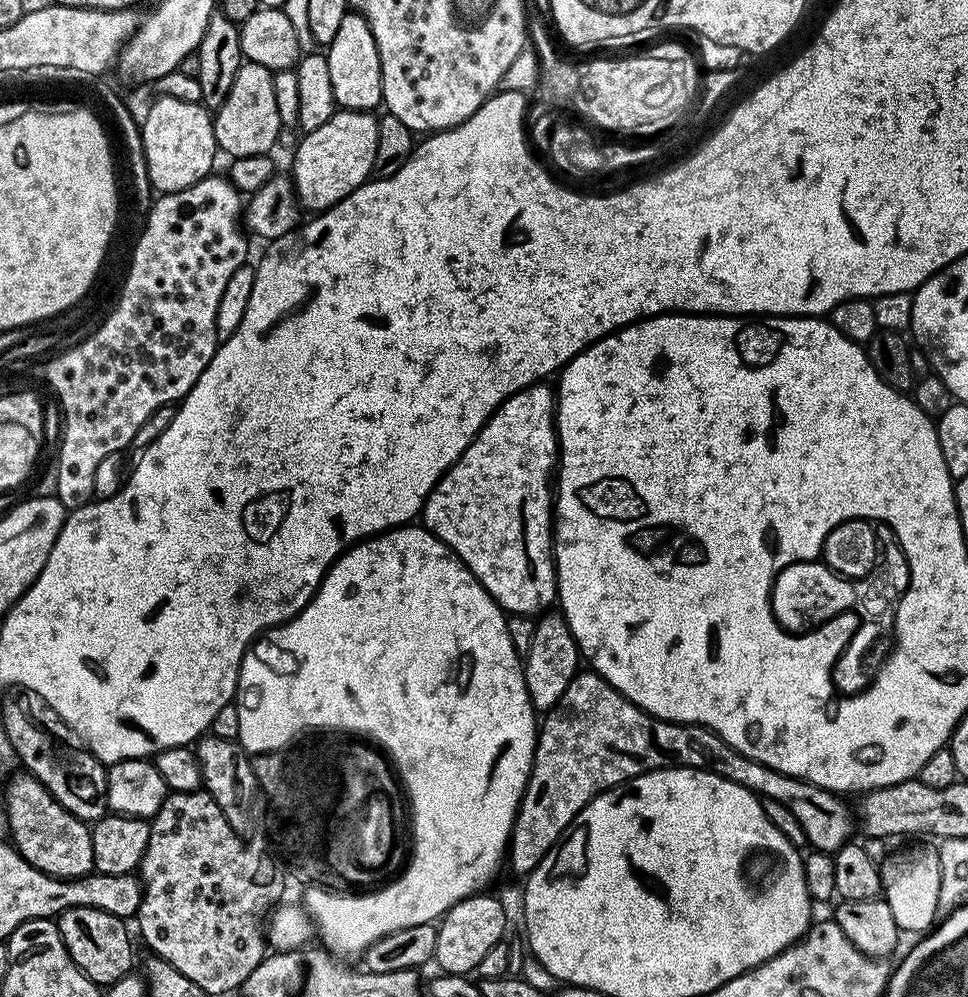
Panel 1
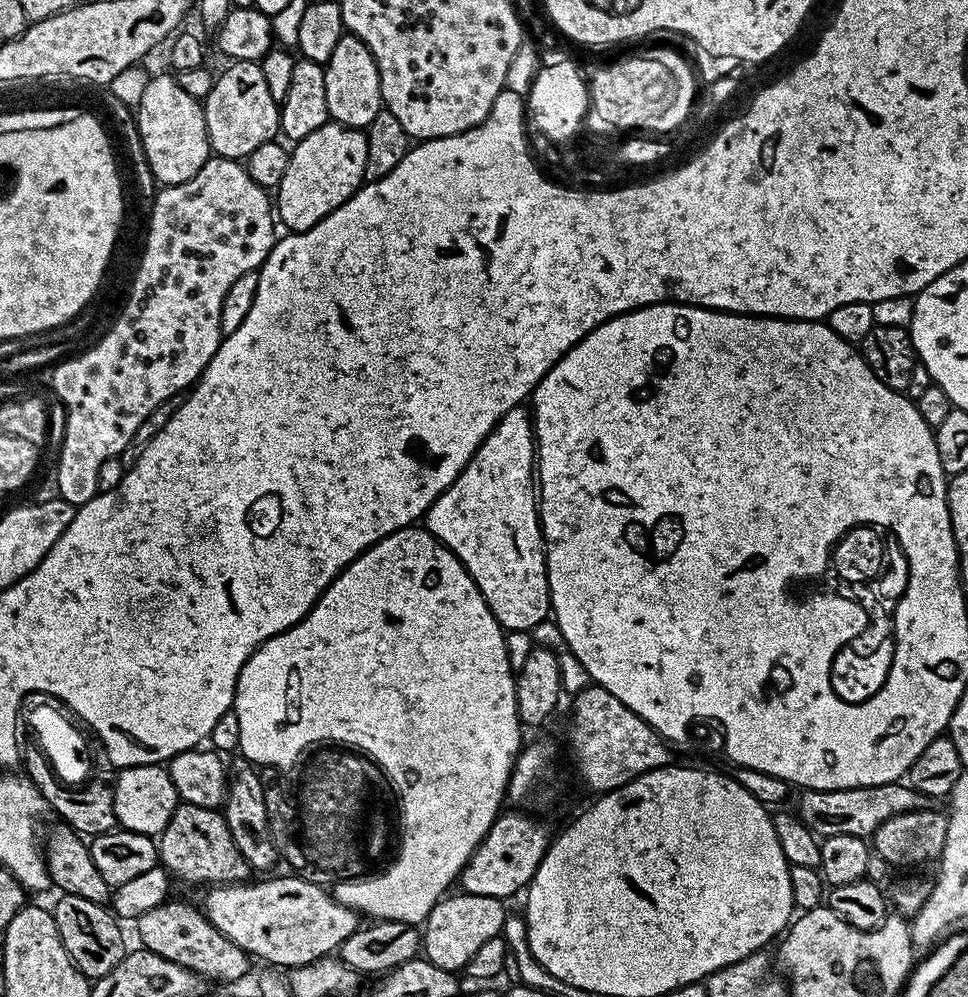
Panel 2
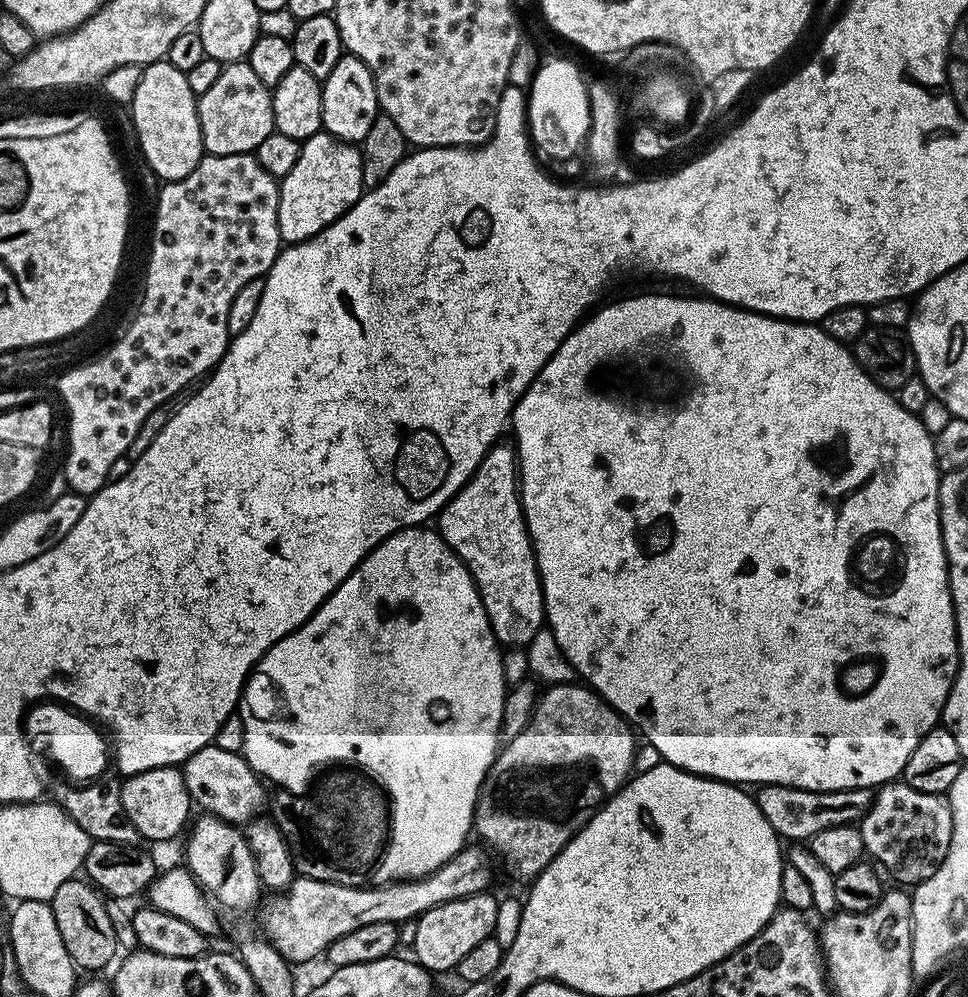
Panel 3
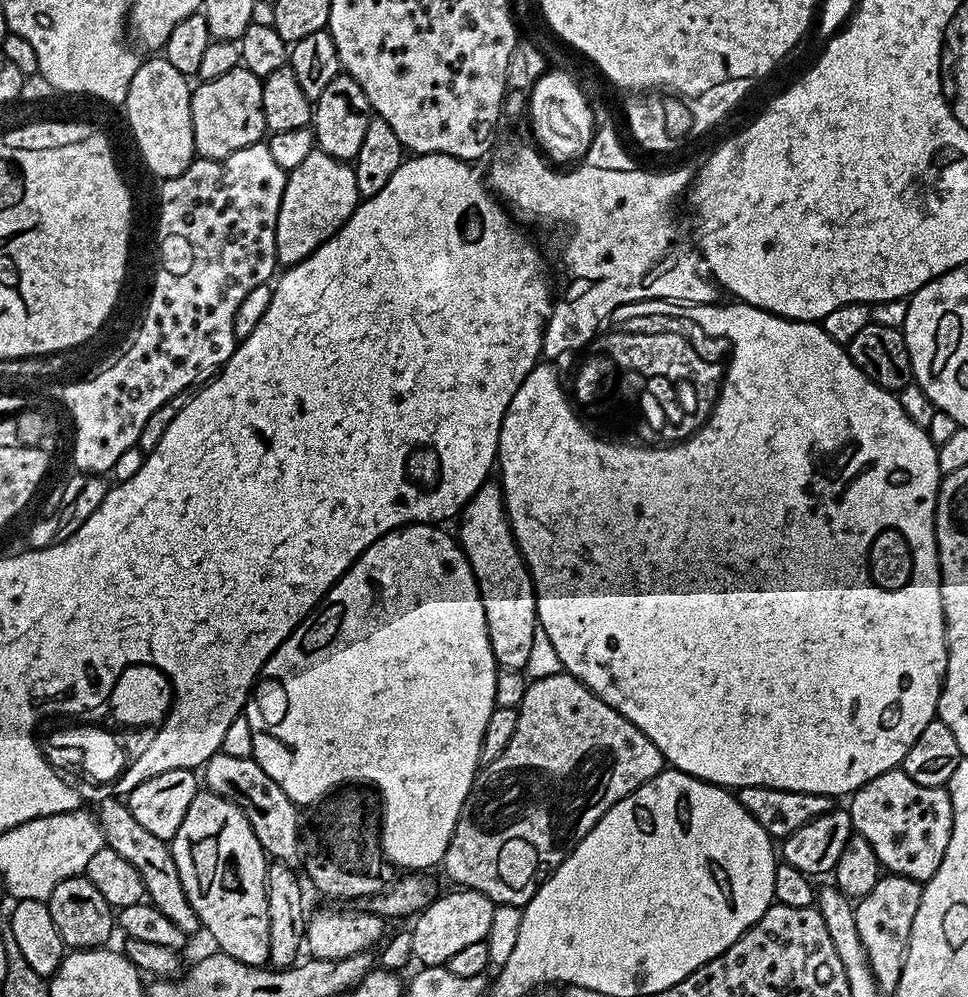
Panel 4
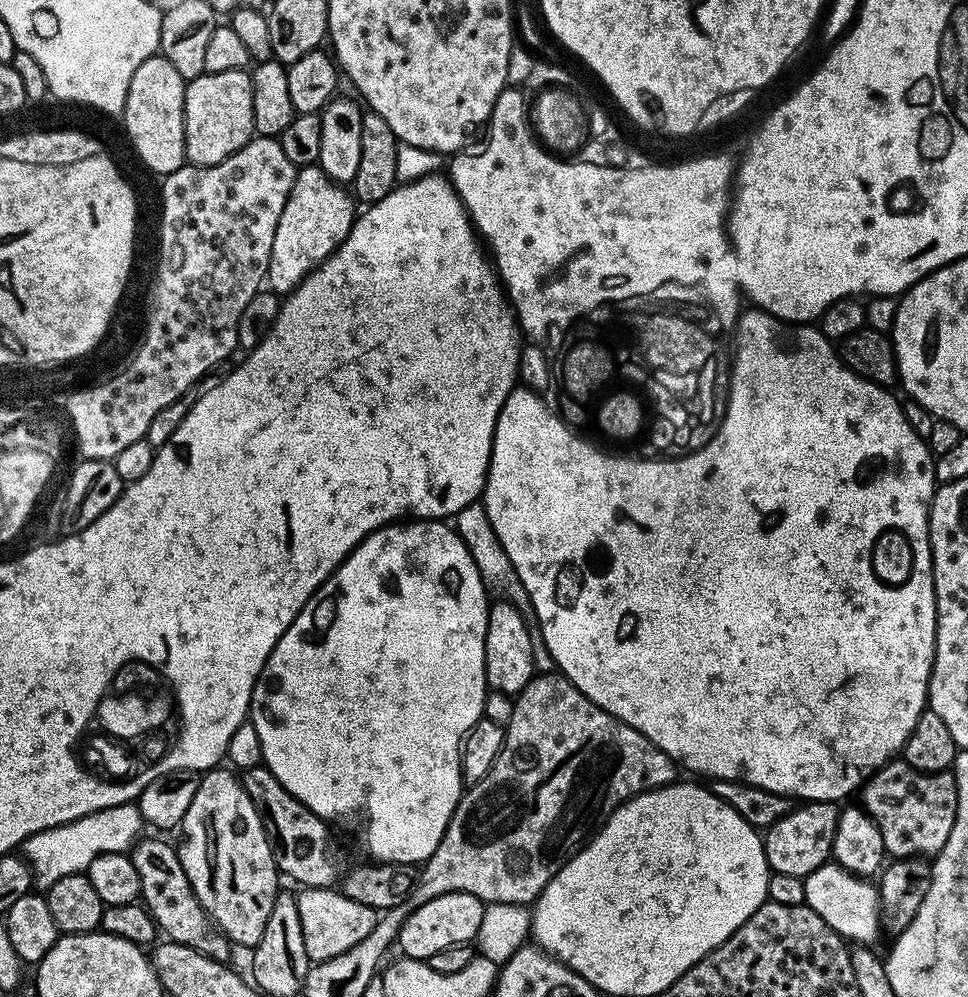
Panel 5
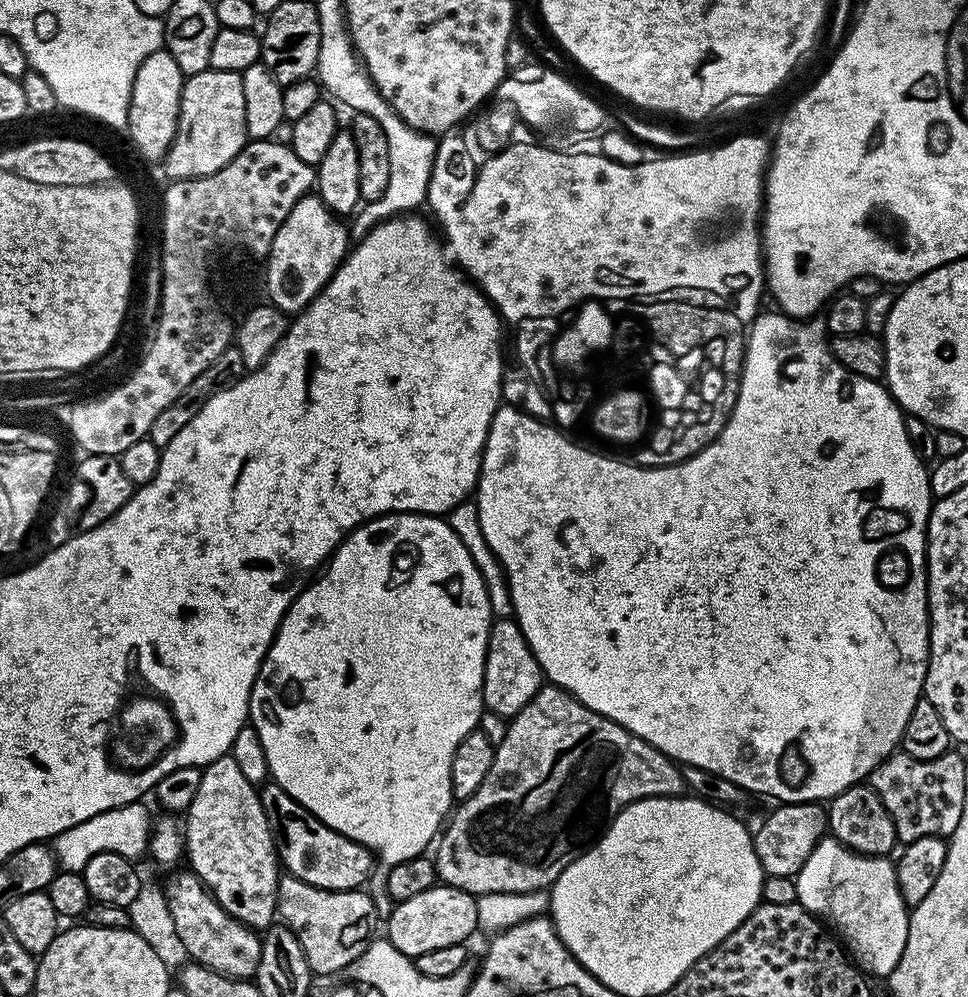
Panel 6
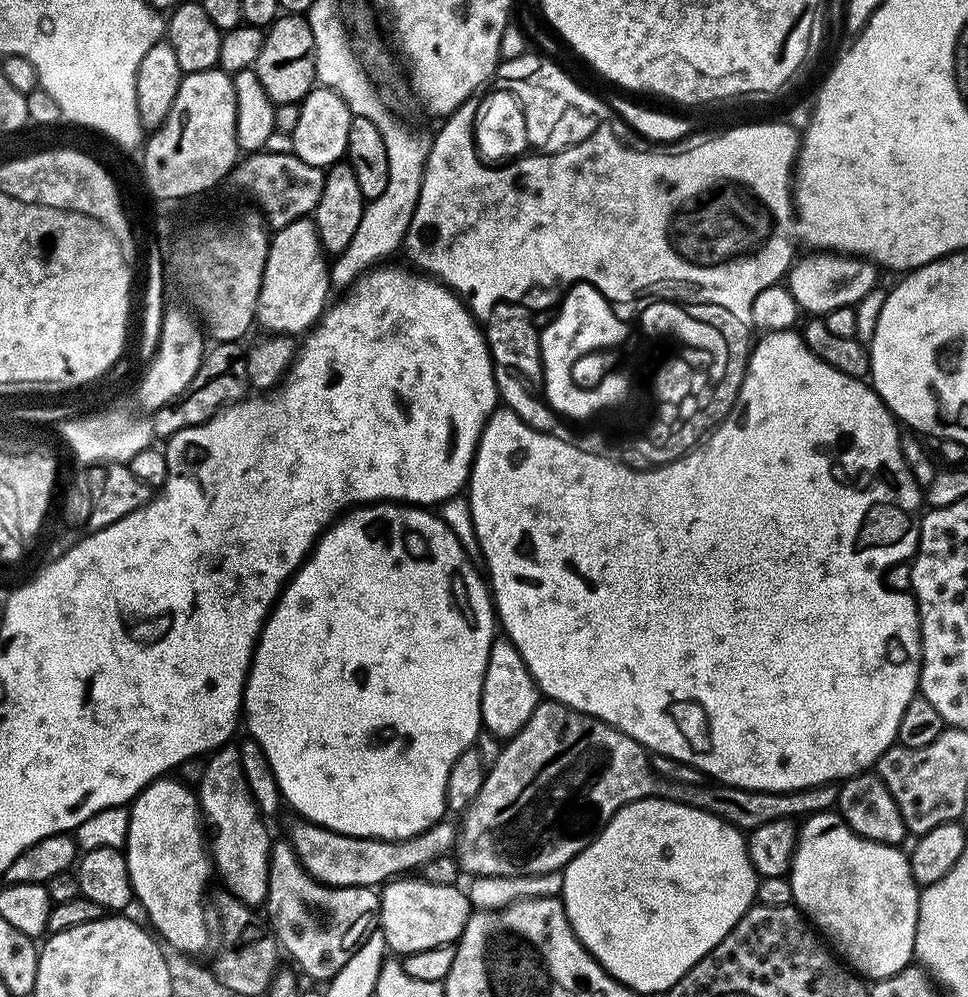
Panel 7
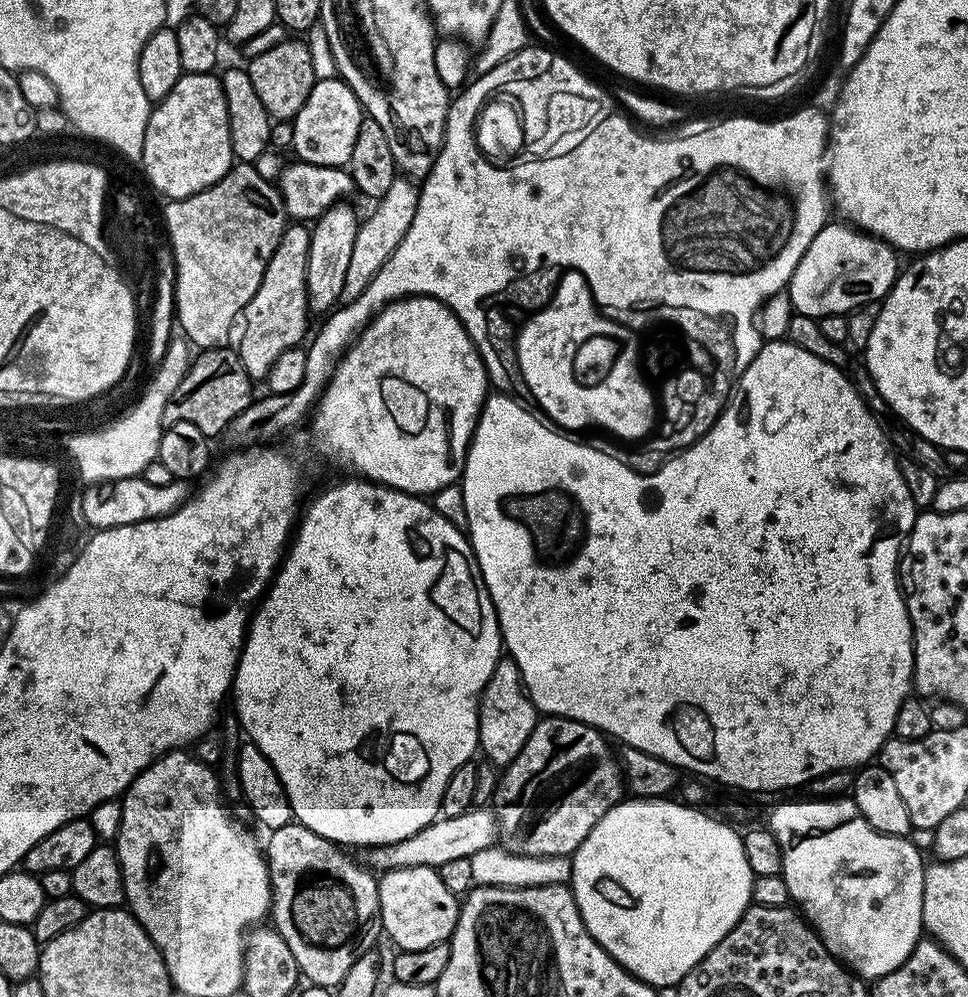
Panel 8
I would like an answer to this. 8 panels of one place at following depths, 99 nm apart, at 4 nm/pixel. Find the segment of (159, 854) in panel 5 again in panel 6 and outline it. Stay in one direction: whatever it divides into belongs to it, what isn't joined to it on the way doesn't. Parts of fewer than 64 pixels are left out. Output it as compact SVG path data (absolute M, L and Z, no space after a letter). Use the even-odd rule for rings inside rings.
M191 870L174 873L168 881L163 882L162 889L165 902L169 906L170 917L173 918L174 926L177 927L179 947L184 947L184 952L188 955L187 959L189 961L235 980L251 981L255 977L258 970L258 962L262 958L262 946L260 945L262 936L257 929L241 924L224 910L209 892L203 881Z

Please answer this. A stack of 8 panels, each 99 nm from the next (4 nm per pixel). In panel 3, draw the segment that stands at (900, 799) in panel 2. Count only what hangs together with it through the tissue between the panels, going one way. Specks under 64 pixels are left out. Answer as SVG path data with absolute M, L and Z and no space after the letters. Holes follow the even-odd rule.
M765 784L757 792L760 793L755 793L754 799L758 810L762 810L762 818L770 822L776 835L784 842L811 841L818 830L830 830L830 826L859 825L870 810L874 795L870 788L815 792L805 788L788 788L784 784Z

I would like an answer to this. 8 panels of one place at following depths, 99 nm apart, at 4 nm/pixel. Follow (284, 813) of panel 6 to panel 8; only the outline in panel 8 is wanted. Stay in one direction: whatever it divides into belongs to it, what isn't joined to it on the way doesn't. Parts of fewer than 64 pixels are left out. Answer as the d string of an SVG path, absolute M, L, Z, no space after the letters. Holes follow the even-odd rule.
M473 806L467 812L458 814L458 818L440 816L422 830L418 830L418 834L410 838L402 838L402 842L369 847L366 864L369 869L380 874L410 866L426 866L439 870L442 866L446 866L446 862L454 858L471 858L474 854L478 854L478 850L493 847L499 835L500 827L496 821L495 811L488 806Z

